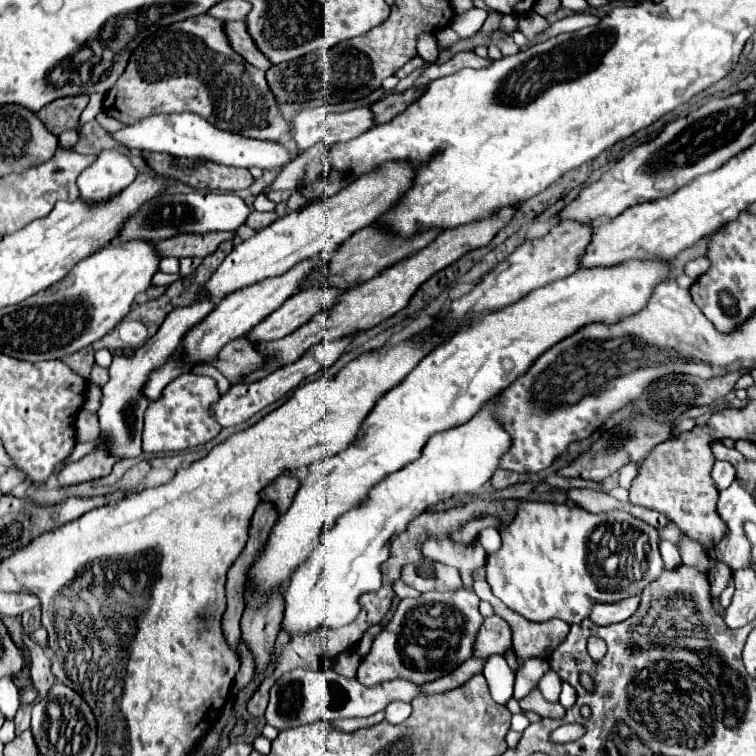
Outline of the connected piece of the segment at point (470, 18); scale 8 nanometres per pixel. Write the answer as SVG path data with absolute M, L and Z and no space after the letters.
M472 7L468 13L464 13L462 17L458 15L454 21L452 21L452 29L462 37L462 39L468 39L472 35L478 33L478 29L482 27L482 23L486 21L488 17L488 11L486 9L480 9L480 7Z

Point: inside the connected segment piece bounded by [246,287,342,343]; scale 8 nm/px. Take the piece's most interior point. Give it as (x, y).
(294, 312)

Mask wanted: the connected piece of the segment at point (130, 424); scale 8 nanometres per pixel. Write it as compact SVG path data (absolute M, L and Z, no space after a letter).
M202 301L202 303L194 303L190 307L174 309L164 319L158 333L152 339L148 339L142 347L134 349L134 353L130 357L126 357L124 353L114 357L114 361L108 369L110 381L102 387L102 399L100 399L100 409L98 409L102 433L98 435L98 439L94 439L90 443L78 443L72 451L70 461L80 461L84 455L90 455L92 451L96 451L96 447L102 447L102 445L108 447L108 451L114 451L114 455L118 459L130 459L130 457L142 455L142 421L144 421L144 411L150 403L144 397L144 383L148 381L148 375L152 371L160 369L164 365L164 359L168 359L168 355L172 355L176 351L176 347L180 345L180 339L184 337L184 331L188 331L188 327L194 327L212 309L214 309L212 301Z

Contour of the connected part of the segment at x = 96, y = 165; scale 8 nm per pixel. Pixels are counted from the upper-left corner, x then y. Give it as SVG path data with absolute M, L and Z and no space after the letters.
M102 151L98 159L78 177L80 197L86 203L104 203L104 199L112 199L112 195L128 187L136 175L137 170L128 157L118 151Z

